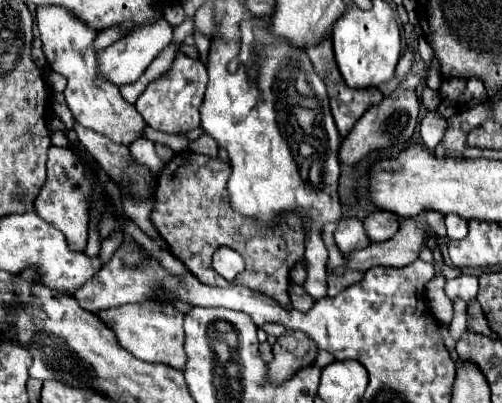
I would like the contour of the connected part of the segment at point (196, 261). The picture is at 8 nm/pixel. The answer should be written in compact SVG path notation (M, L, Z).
M179 152L175 154L159 172L155 202L151 210L151 222L157 228L159 236L167 242L169 250L175 258L179 258L191 274L195 274L201 282L209 286L229 286L223 276L219 276L211 266L211 256L217 248L229 246L239 252L245 260L245 270L235 276L233 282L245 284L251 290L263 292L271 296L275 302L291 308L289 302L289 270L303 260L303 240L305 230L299 218L291 218L291 222L279 226L275 234L267 234L267 238L259 238L239 214L235 214L227 202L227 178L231 174L231 166L219 158L195 154L195 152Z

